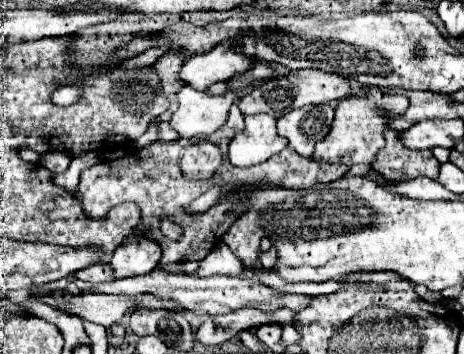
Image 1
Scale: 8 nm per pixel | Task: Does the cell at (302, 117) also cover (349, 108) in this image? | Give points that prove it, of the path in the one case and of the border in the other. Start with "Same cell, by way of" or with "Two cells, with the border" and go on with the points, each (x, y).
Two cells, with the border (312, 157), (315, 144), (324, 140), (329, 130), (331, 130), (331, 124), (335, 117), (333, 104)

